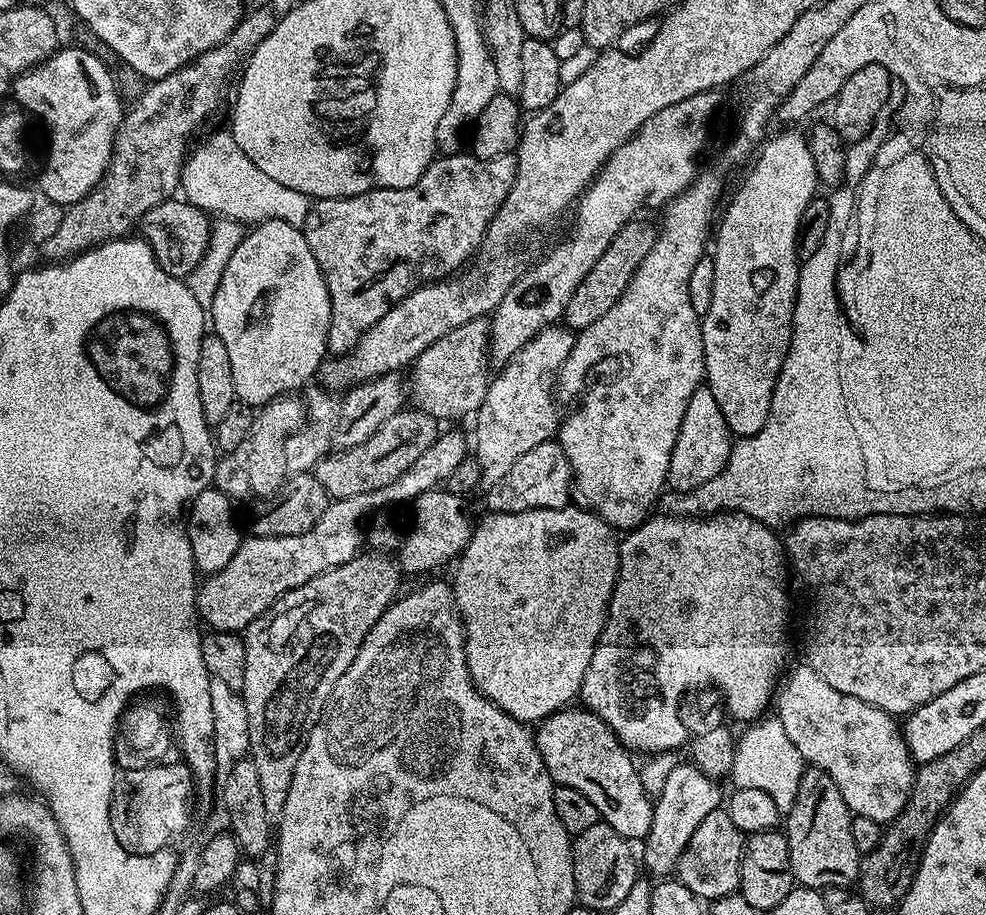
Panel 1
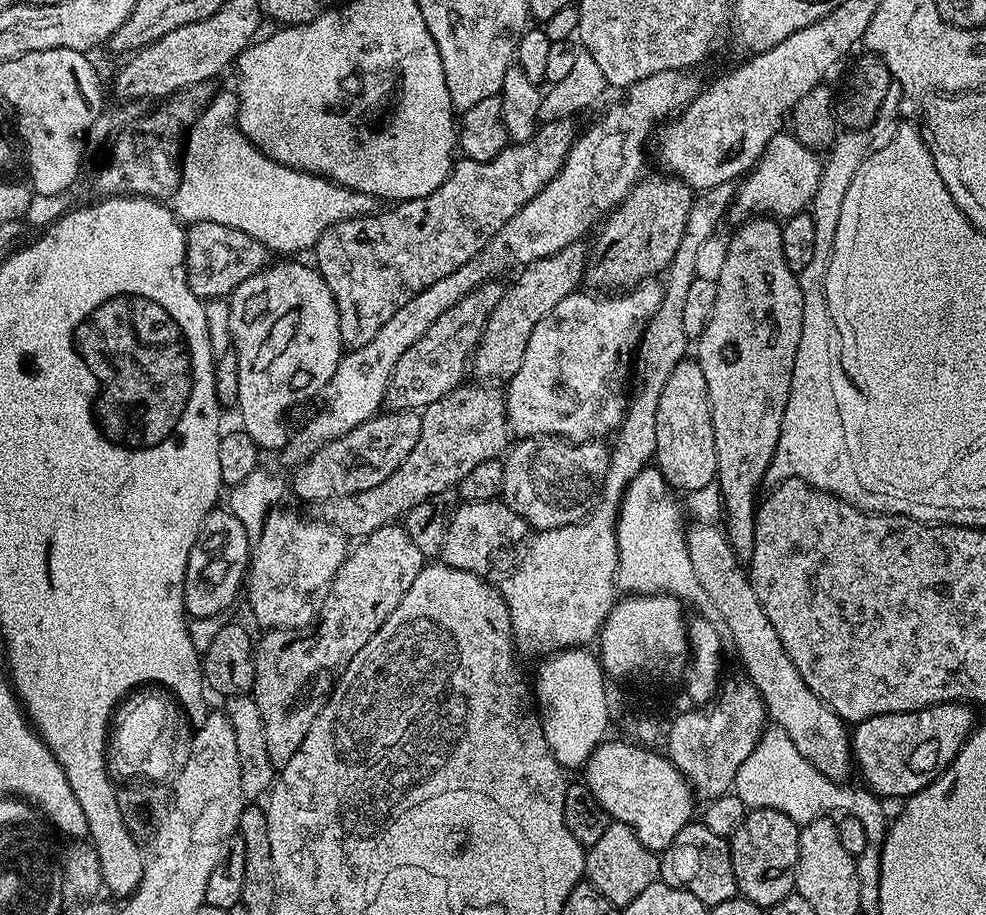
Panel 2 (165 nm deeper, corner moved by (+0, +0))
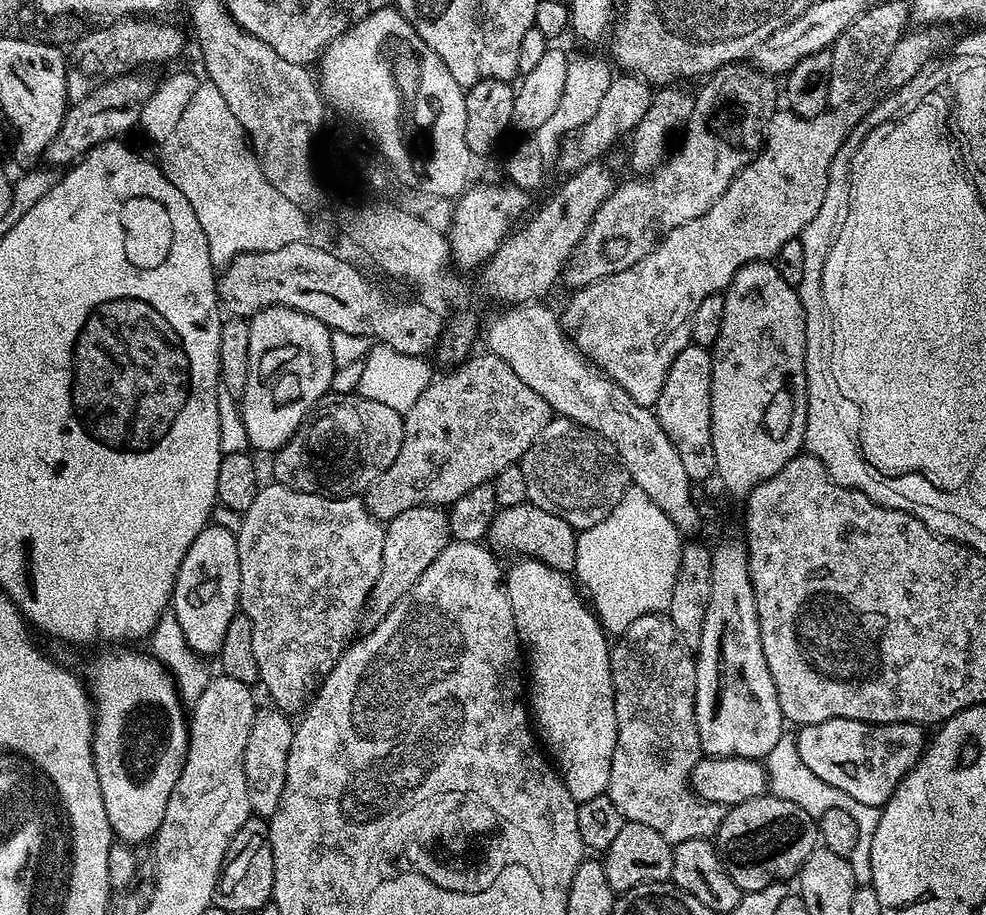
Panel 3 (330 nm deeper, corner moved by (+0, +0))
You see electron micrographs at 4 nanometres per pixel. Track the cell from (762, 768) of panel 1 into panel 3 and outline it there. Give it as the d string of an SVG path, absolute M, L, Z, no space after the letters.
M786 732L783 736L780 736L778 742L775 743L774 750L764 758L764 765L766 782L771 795L794 802L815 820L818 820L822 814L832 808L846 810L847 814L854 819L858 827L858 843L851 851L849 864L854 873L857 887L869 887L873 880L873 867L870 866L870 849L874 840L874 830L878 830L878 821L881 817L880 809L867 806L864 802L851 798L850 794L845 794L837 787L830 786L829 783L824 782L822 778L818 778L816 774L806 768L801 762L795 733Z

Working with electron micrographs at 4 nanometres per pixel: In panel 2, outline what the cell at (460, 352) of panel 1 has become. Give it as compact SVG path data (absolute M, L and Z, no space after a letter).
M580 242L571 244L558 250L558 254L523 265L515 273L516 281L505 287L504 297L498 306L494 306L494 314L490 314L474 353L474 372L476 368L481 381L507 382L514 374L518 374L530 334L534 334L534 326L538 326L538 322L542 322L542 318L546 318L546 314L550 314L550 310L554 310L562 298L581 287L590 259L589 249L584 249L584 246Z

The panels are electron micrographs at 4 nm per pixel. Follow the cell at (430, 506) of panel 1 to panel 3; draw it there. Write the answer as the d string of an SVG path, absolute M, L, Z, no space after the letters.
M525 502L518 506L500 508L492 520L492 525L488 528L486 540L497 553L513 552L516 558L537 560L548 568L572 574L576 570L577 535L577 529L562 522L562 518Z

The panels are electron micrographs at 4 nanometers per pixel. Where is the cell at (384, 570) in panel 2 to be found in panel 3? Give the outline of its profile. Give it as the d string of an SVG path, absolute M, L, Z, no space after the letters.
M425 506L402 510L393 520L387 521L384 529L384 545L382 546L382 570L370 590L368 599L370 608L376 611L377 617L382 617L396 605L422 578L422 570L442 554L442 550L450 542L448 535L448 514L443 507Z

